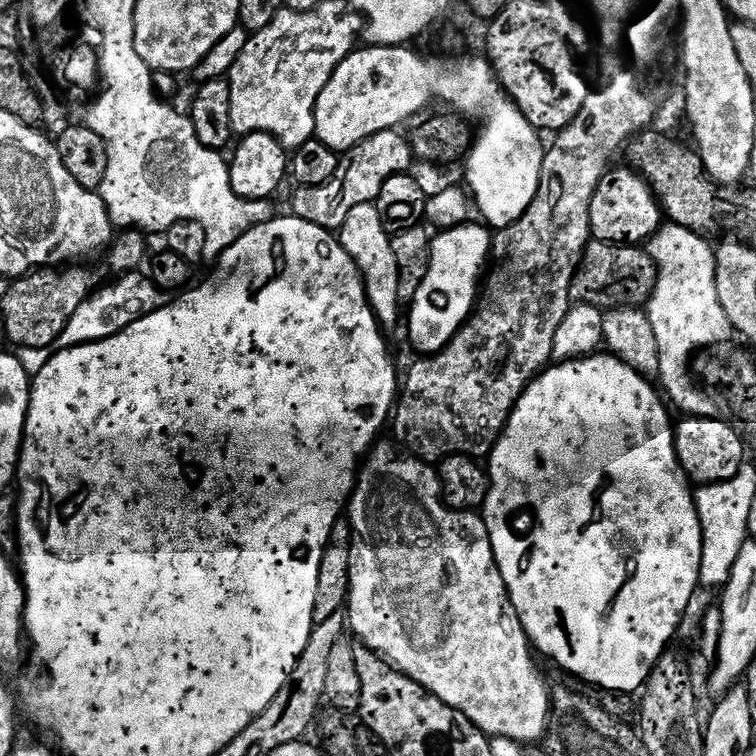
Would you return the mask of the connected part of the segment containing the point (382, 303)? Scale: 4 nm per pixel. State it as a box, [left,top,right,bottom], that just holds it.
[338,203,402,329]

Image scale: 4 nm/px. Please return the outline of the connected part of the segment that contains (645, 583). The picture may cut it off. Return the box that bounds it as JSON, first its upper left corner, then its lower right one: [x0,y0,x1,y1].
[482,355,702,694]

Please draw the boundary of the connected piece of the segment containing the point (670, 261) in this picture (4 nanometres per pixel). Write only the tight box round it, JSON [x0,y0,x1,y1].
[646,222,734,417]

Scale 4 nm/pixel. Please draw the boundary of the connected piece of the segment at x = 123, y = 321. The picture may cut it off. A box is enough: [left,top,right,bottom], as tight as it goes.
[14,271,163,376]

